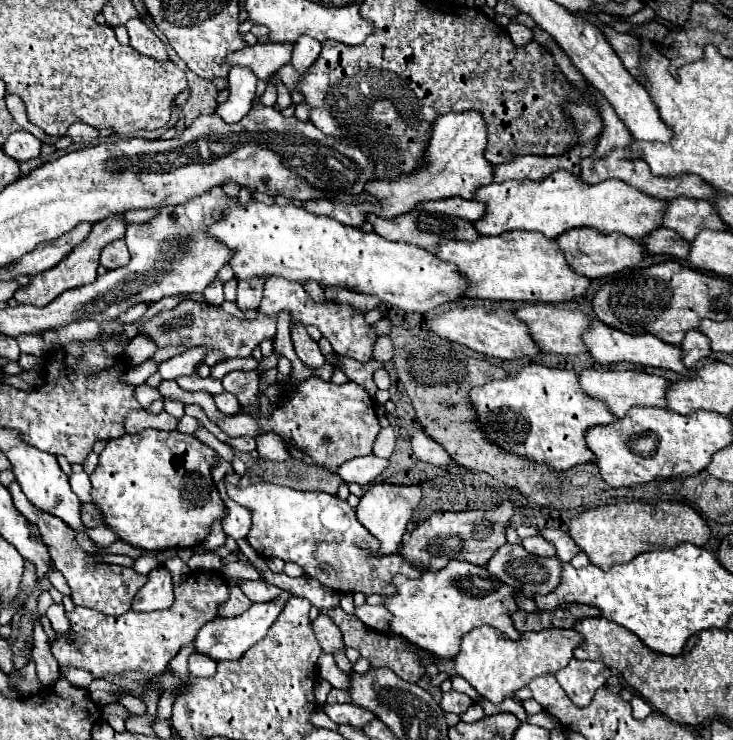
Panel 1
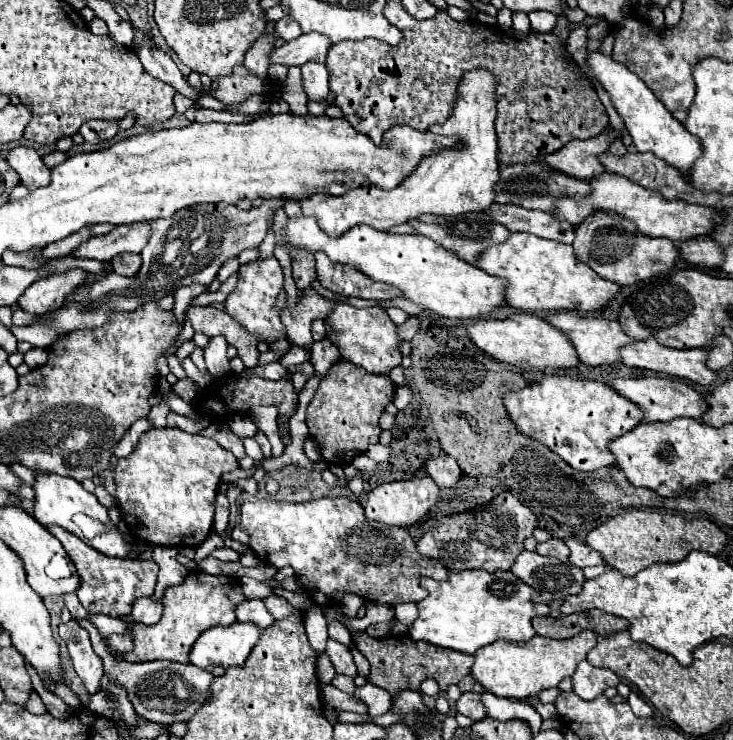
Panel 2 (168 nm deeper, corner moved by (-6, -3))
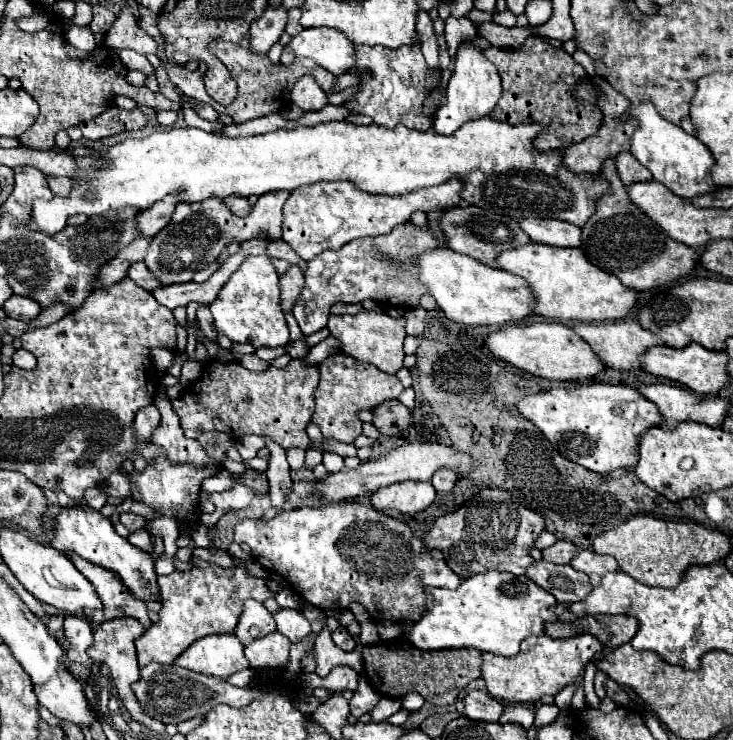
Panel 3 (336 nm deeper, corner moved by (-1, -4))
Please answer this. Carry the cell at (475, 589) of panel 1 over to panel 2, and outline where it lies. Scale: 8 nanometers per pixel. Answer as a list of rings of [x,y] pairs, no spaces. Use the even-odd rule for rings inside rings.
[[[462,571],[462,573],[450,573],[448,581],[432,581],[432,593],[418,603],[418,611],[420,617],[414,621],[414,625],[410,627],[410,637],[414,641],[428,641],[432,645],[438,647],[448,647],[460,653],[468,653],[474,655],[476,649],[482,649],[498,639],[504,641],[512,641],[512,643],[524,643],[530,641],[536,631],[532,627],[532,619],[540,617],[540,615],[550,615],[550,607],[536,603],[536,591],[530,589],[524,581],[518,581],[518,577],[514,577],[514,573],[510,571],[494,571],[494,573],[486,573],[486,571]]]

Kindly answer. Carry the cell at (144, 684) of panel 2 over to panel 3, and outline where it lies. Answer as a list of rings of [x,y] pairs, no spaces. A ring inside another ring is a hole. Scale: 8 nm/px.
[[[151,662],[143,666],[141,678],[131,688],[135,692],[137,702],[145,710],[145,714],[163,724],[179,724],[199,714],[207,714],[217,704],[229,704],[229,706],[241,708],[253,698],[257,698],[259,694],[257,688],[237,688],[217,676],[193,672],[175,664],[159,664],[159,662]]]

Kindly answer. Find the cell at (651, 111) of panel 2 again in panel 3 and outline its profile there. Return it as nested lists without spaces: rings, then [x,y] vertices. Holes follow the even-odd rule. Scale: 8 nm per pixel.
[[[641,102],[633,108],[629,106],[627,118],[639,124],[631,136],[631,154],[653,174],[653,180],[665,184],[669,190],[673,190],[673,194],[683,198],[717,190],[717,186],[711,182],[709,176],[709,170],[713,166],[713,156],[703,142],[687,134],[681,126],[675,126],[665,118],[661,118],[651,102]]]

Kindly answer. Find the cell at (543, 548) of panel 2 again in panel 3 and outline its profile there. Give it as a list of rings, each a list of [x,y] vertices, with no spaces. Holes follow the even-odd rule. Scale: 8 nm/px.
[[[557,540],[553,546],[541,550],[543,554],[543,560],[547,562],[553,562],[553,564],[569,564],[573,554],[577,554],[577,546],[571,544],[569,540]]]

